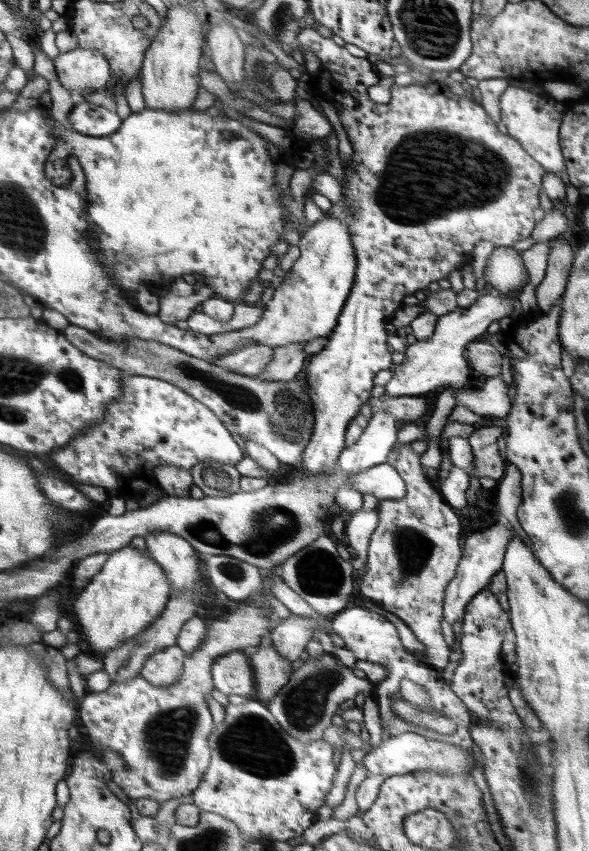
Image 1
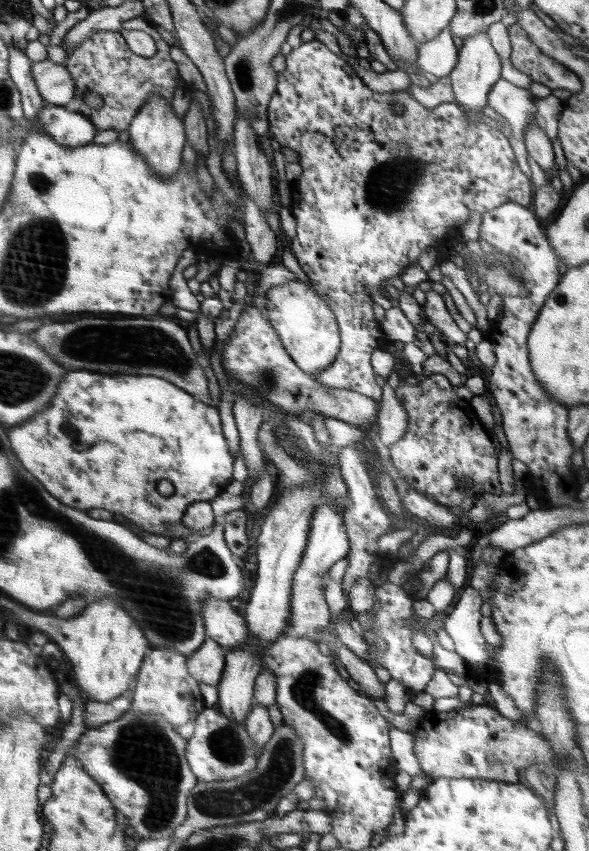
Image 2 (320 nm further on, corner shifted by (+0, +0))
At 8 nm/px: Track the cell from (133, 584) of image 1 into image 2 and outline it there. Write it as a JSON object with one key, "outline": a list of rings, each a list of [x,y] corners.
{"outline":[[[102,598],[96,602],[88,601],[87,607],[82,610],[80,615],[70,618],[70,620],[62,620],[62,618],[54,618],[54,616],[44,616],[44,614],[30,614],[30,610],[24,610],[24,606],[20,606],[18,602],[10,600],[10,612],[14,614],[14,618],[36,626],[38,630],[42,630],[49,638],[49,641],[55,643],[59,650],[65,654],[69,665],[69,680],[78,687],[87,701],[108,702],[115,701],[116,698],[124,696],[131,687],[131,682],[136,679],[139,670],[143,666],[144,658],[150,651],[150,641],[143,633],[143,628],[139,624],[134,624],[132,620],[118,604],[114,604],[110,598]]]}

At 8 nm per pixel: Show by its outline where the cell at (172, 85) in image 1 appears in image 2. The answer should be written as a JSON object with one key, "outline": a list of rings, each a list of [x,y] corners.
{"outline":[[[153,97],[147,105],[136,114],[134,121],[128,126],[130,143],[135,144],[136,151],[147,162],[151,163],[151,169],[155,174],[163,178],[173,178],[179,172],[180,162],[182,162],[182,148],[184,148],[184,138],[186,138],[186,125],[180,124],[176,118],[174,110],[170,108],[168,100],[162,97]]]}

